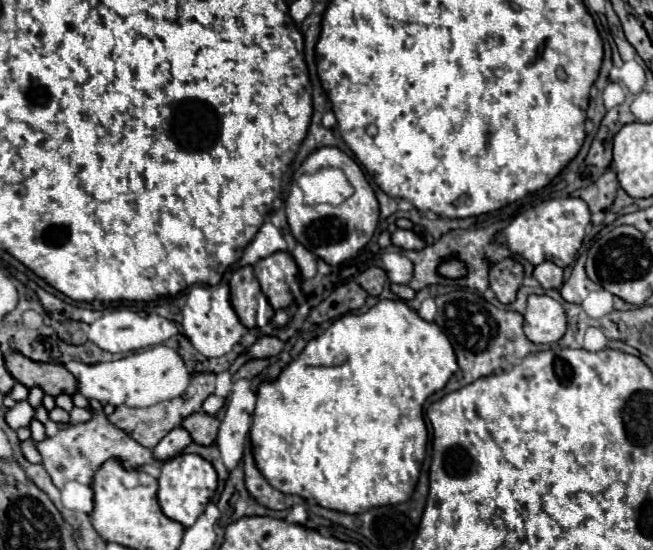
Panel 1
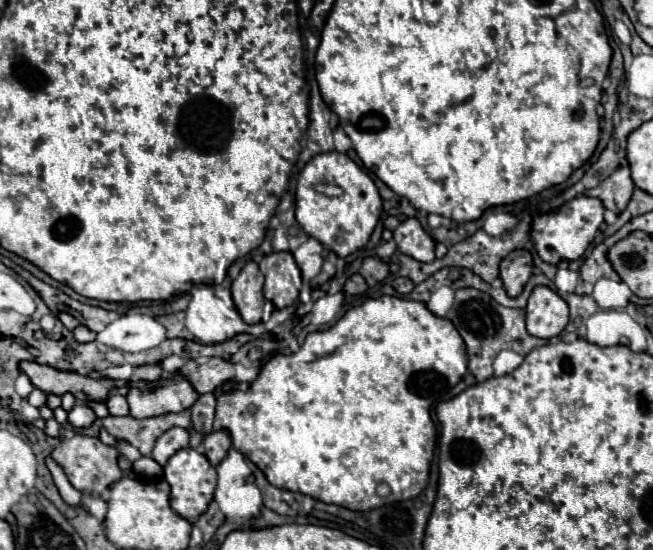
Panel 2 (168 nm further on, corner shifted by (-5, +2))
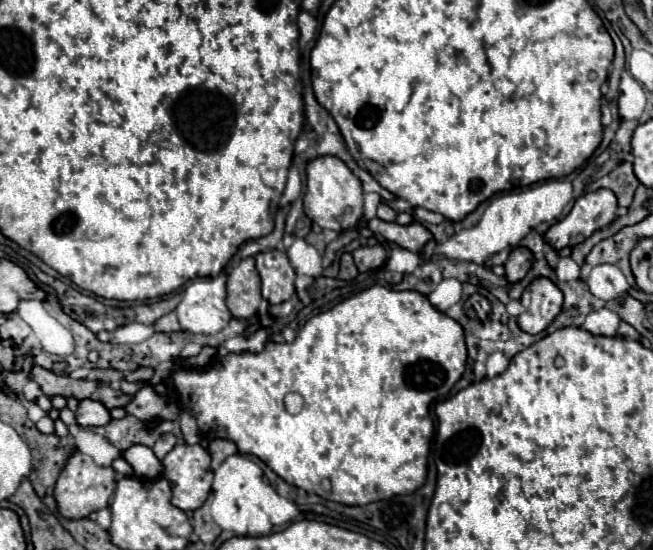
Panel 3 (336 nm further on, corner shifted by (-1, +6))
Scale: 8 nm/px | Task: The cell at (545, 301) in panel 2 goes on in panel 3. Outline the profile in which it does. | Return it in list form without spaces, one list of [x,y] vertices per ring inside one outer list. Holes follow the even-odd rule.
[[[540,277],[540,279],[534,279],[528,287],[526,287],[526,291],[524,291],[524,295],[522,295],[522,307],[524,307],[524,311],[520,313],[520,317],[518,317],[518,325],[520,325],[520,329],[522,331],[526,331],[526,333],[542,333],[554,319],[556,319],[556,315],[562,311],[562,291],[550,281],[550,279],[544,279],[544,277]]]

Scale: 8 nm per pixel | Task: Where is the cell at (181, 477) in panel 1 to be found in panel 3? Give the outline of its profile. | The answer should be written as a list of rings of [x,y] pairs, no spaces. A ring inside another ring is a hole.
[[[174,445],[162,465],[164,477],[172,483],[172,505],[182,511],[202,507],[214,477],[208,451],[202,445]]]

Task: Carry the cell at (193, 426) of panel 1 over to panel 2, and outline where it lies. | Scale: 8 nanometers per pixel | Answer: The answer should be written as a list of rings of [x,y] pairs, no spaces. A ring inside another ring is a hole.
[[[212,431],[206,439],[204,439],[204,455],[208,457],[208,461],[216,467],[230,451],[232,443],[230,443],[230,435],[228,431]]]

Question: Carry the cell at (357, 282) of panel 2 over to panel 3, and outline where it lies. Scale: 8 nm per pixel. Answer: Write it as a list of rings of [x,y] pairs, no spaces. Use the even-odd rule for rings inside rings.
[[[344,253],[342,259],[340,259],[340,275],[338,277],[344,279],[344,281],[350,281],[350,279],[356,279],[356,275],[358,275],[358,269],[352,261],[352,255]]]

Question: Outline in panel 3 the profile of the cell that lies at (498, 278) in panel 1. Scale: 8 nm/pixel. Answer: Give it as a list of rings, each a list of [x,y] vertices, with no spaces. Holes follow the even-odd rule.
[[[516,247],[510,251],[508,261],[504,263],[506,269],[506,279],[508,283],[518,283],[520,279],[524,279],[524,275],[530,271],[534,261],[534,255],[530,253],[530,249],[526,247]]]

